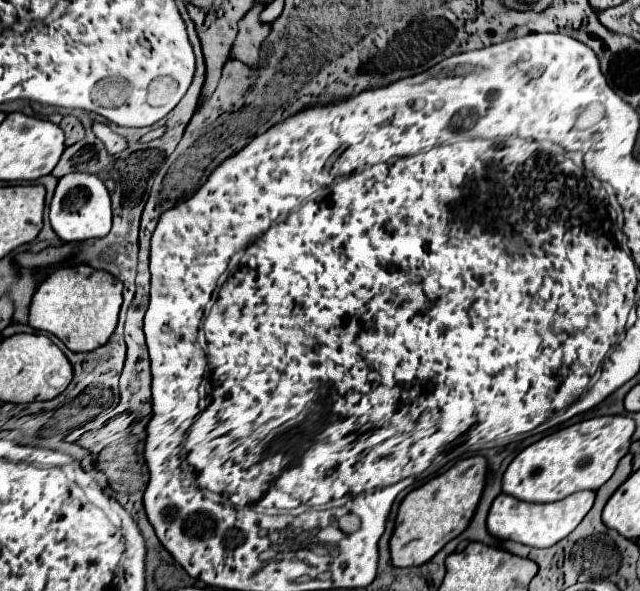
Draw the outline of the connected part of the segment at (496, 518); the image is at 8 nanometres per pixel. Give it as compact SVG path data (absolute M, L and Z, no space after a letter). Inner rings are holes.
M578 491L576 495L570 495L566 499L554 501L554 503L524 503L510 495L500 493L488 513L488 531L498 539L512 539L528 547L552 547L564 537L568 537L580 521L586 517L590 507L594 505L594 491Z

